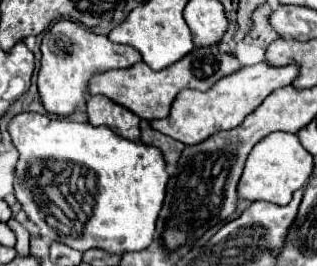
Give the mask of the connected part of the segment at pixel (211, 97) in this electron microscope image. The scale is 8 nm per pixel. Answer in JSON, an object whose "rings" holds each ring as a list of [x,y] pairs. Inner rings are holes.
{"rings":[[[261,62],[255,66],[241,68],[233,74],[217,80],[213,84],[213,88],[209,88],[207,92],[197,92],[191,88],[181,90],[171,106],[169,116],[163,120],[151,120],[149,126],[153,126],[153,130],[159,130],[161,134],[165,134],[177,142],[183,142],[185,146],[199,144],[219,130],[229,130],[229,128],[239,126],[245,120],[245,116],[249,116],[271,92],[275,92],[277,88],[289,86],[295,76],[297,76],[297,66],[293,66],[293,64],[283,66],[283,68],[273,68],[273,66],[265,66],[265,62]]]}

